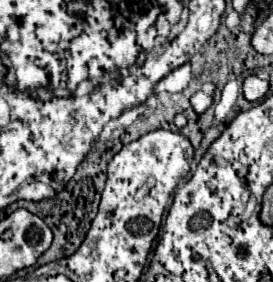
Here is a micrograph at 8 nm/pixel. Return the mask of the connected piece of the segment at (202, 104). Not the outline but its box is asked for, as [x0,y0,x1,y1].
[190,90,212,112]

